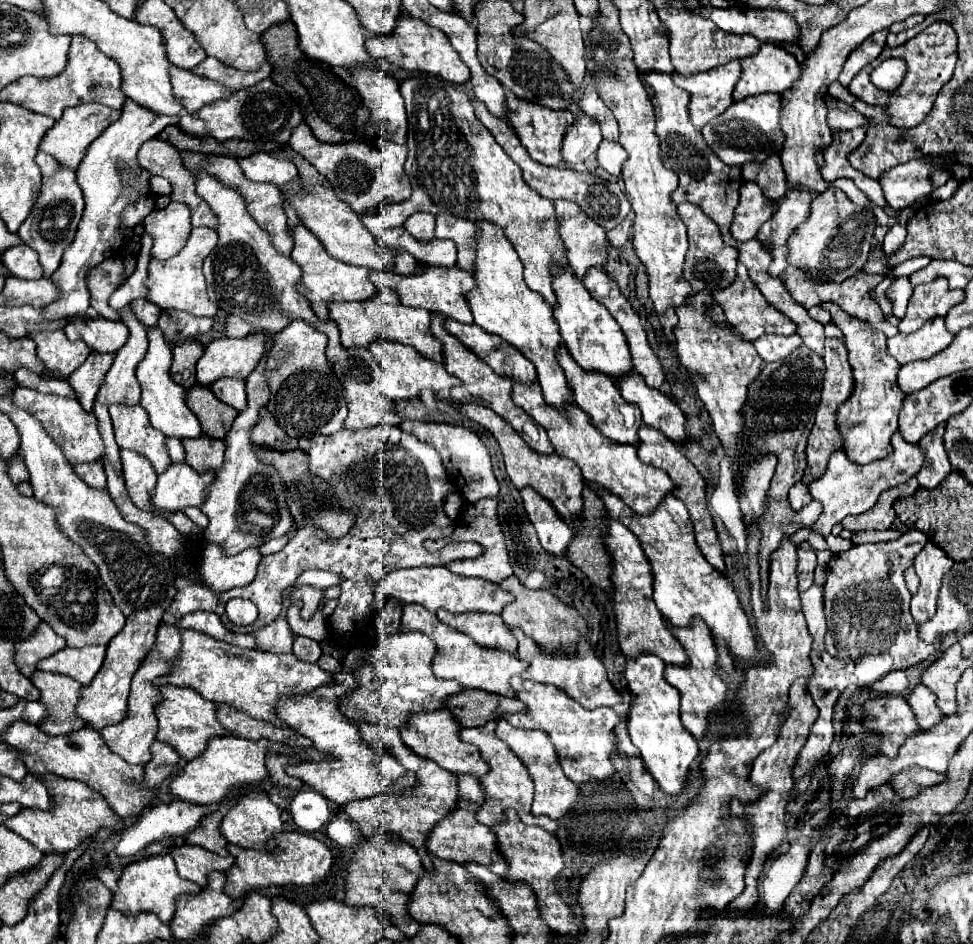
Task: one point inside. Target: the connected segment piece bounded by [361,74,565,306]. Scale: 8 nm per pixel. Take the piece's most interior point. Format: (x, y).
(454, 164)

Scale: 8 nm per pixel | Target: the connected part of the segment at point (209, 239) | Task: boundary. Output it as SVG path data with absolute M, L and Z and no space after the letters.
M193 228L185 248L169 258L169 260L157 260L151 258L149 268L147 268L147 300L157 304L159 308L167 310L167 308L175 308L175 310L183 310L195 316L215 316L217 306L207 298L207 290L205 290L205 278L203 278L203 260L207 258L207 254L215 248L217 244L217 232L211 228Z

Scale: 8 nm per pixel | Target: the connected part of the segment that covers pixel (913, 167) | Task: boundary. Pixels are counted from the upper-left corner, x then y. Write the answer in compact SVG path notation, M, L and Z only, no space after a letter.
M927 158L911 160L883 172L879 178L879 184L883 188L883 196L887 198L889 206L907 208L919 196L929 196L933 192L929 174L931 174L931 168L927 166Z

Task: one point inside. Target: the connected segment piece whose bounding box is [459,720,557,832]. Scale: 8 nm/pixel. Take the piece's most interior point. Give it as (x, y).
(507, 784)

